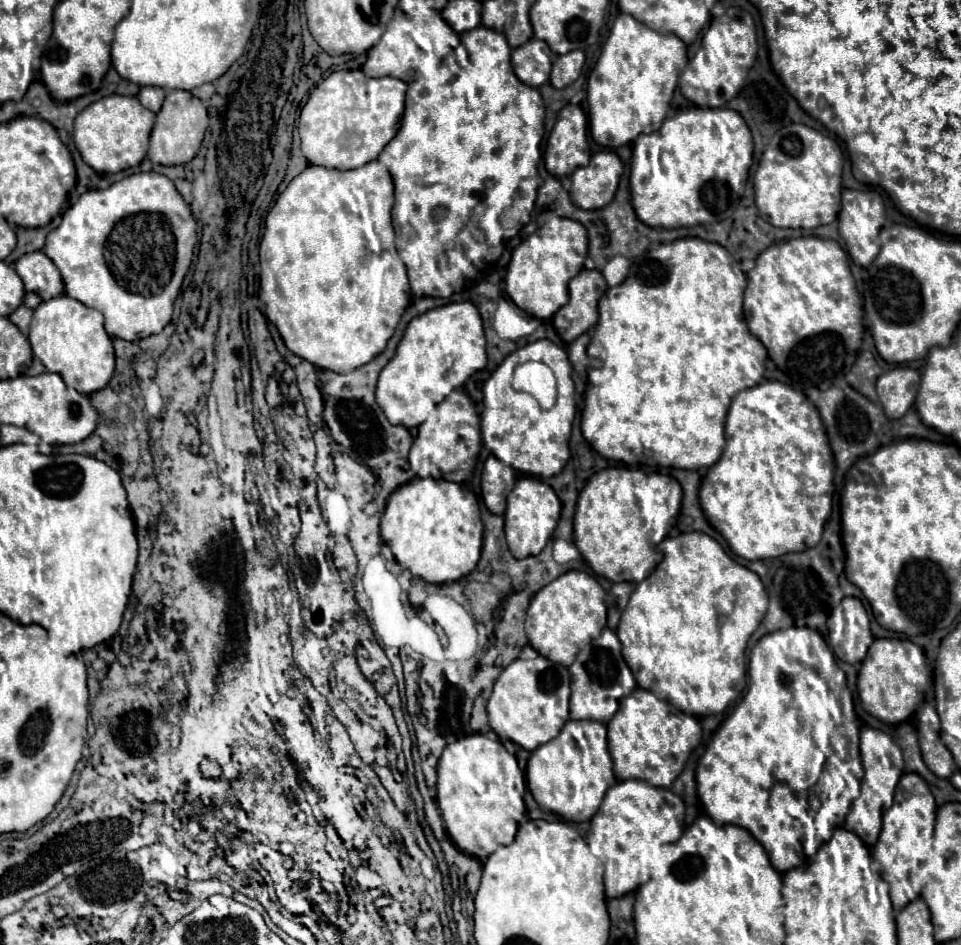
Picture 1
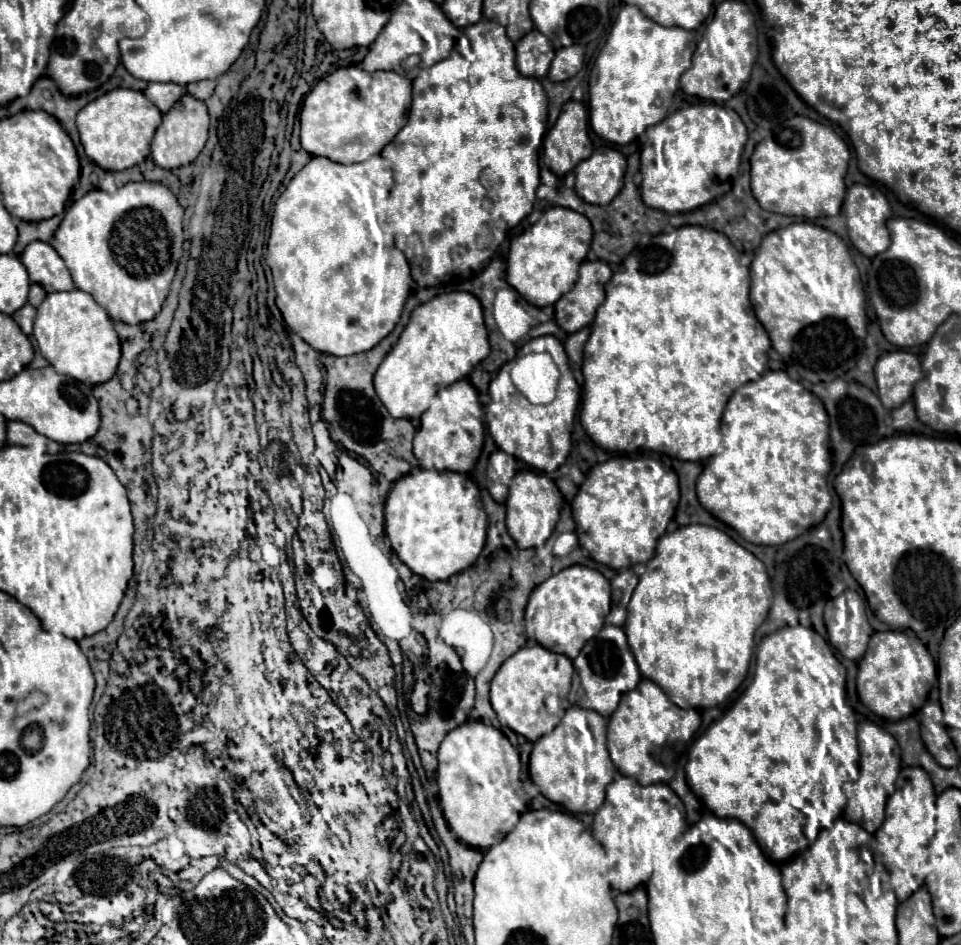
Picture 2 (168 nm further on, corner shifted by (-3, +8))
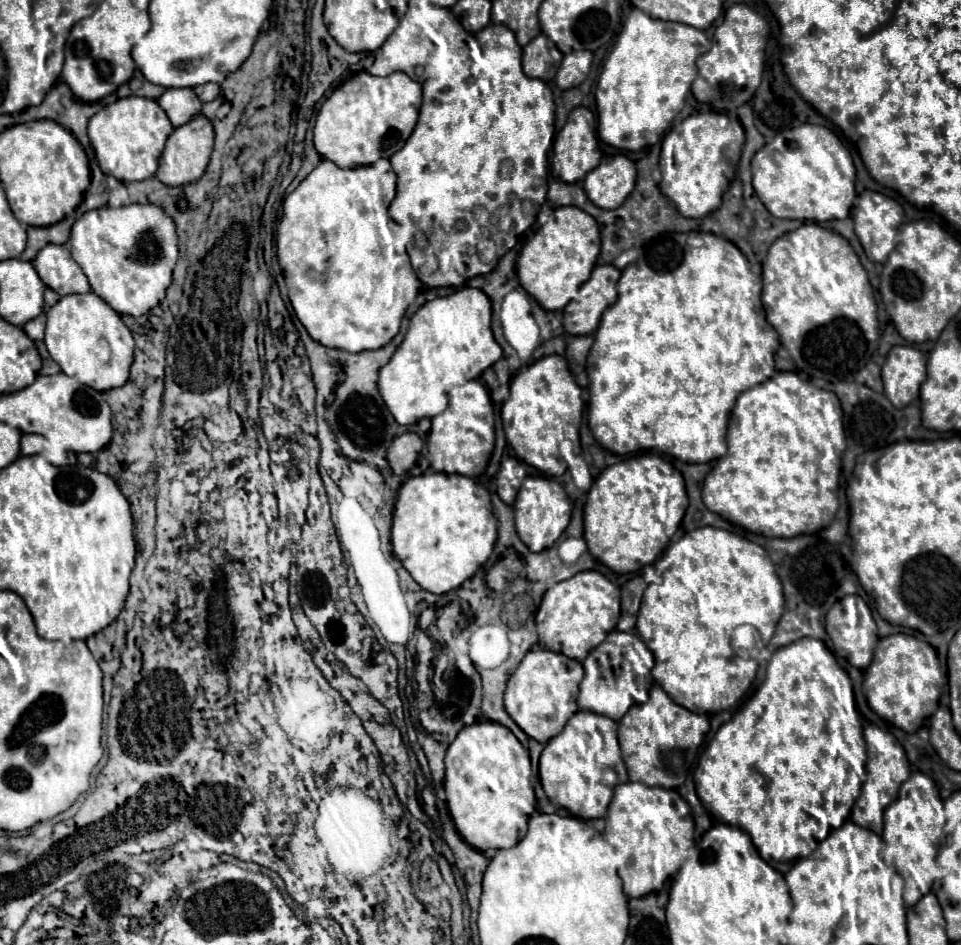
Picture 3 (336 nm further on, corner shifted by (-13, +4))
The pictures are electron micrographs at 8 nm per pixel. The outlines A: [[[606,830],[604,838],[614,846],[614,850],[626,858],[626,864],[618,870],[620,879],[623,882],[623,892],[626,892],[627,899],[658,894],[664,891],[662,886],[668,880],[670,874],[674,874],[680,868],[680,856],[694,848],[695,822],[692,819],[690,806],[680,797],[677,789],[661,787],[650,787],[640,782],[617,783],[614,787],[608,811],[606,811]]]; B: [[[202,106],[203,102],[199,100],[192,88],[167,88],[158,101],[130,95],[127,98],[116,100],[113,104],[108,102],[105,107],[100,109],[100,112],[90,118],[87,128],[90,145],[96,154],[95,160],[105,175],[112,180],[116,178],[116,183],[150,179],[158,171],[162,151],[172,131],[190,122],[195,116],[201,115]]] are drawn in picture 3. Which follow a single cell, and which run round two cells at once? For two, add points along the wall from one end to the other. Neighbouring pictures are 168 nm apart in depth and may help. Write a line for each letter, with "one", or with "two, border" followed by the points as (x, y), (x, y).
A: one
B: two, border (157, 101), (167, 115), (174, 129)

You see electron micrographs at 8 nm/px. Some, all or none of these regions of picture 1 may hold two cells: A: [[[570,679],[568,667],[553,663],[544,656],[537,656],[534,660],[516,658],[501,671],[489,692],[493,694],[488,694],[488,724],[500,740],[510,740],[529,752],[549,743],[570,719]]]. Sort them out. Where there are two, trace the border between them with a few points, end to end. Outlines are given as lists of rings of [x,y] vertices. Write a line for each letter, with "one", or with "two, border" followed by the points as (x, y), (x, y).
A: one

